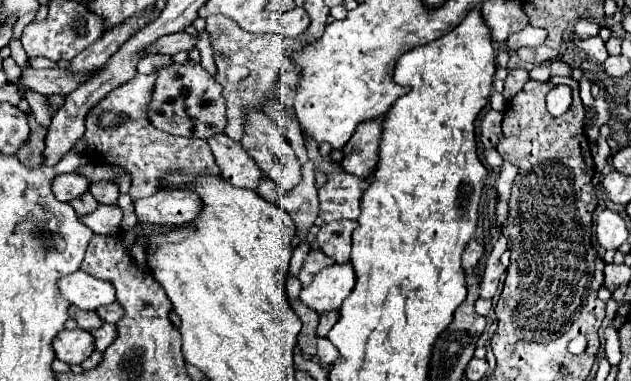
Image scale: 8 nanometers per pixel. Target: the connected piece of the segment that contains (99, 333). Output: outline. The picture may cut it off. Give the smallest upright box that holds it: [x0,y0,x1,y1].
[91,323,117,352]

